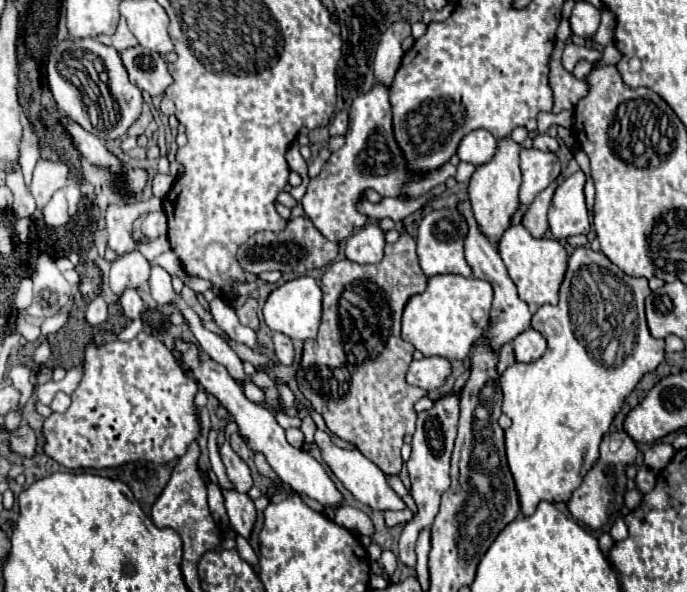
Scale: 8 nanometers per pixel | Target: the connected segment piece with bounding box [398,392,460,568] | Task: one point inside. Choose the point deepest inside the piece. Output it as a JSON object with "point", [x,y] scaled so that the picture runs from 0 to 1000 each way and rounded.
{"point":[624,787]}

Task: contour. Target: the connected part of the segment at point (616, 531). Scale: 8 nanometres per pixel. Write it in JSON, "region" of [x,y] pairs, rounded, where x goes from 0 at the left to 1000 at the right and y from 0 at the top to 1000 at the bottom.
{"region":[[[905,873],[900,875],[894,882],[886,902],[892,909],[894,916],[900,916],[913,909],[914,894]]]}

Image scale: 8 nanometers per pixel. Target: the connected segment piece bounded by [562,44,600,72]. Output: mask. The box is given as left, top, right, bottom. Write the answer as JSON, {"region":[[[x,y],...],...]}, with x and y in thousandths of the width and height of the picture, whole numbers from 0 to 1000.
{"region":[[[824,74],[824,81],[821,81],[821,91],[818,91],[818,108],[821,108],[821,115],[824,118],[836,118],[836,108],[841,105],[841,101],[856,101],[856,105],[865,105],[865,101],[870,101],[870,95],[873,95],[873,88],[870,84],[859,84],[859,81],[850,81],[850,78],[838,78],[838,74]]]}

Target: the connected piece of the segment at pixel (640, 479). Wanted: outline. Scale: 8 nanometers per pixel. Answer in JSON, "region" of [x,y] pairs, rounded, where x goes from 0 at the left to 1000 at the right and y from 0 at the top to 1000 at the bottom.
{"region":[[[934,787],[934,791],[929,794],[929,801],[926,801],[926,818],[929,818],[929,828],[932,828],[934,834],[946,831],[946,828],[955,821],[955,797],[946,794],[946,791],[940,791],[940,787]]]}

